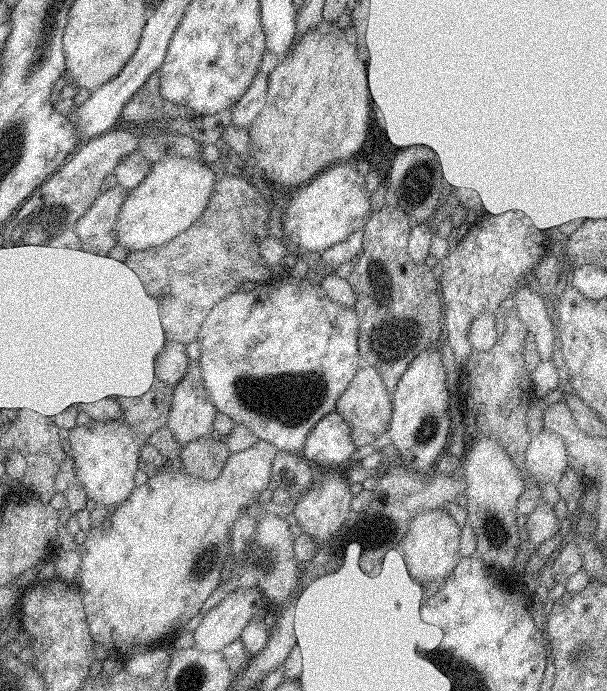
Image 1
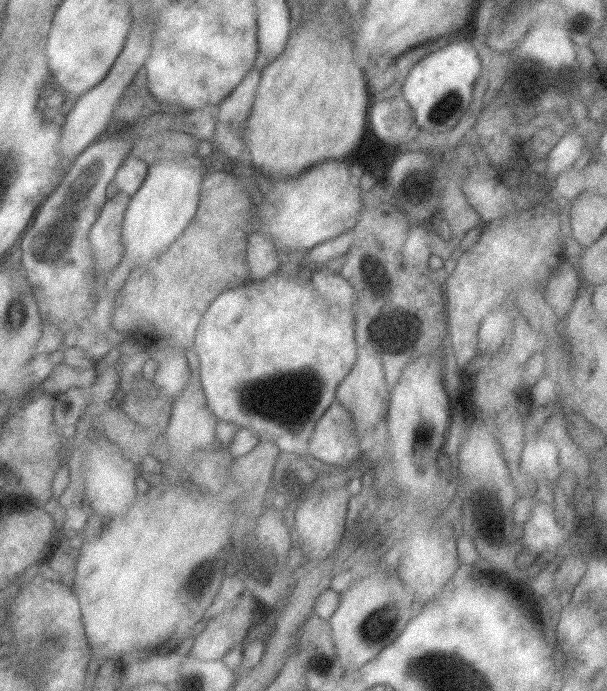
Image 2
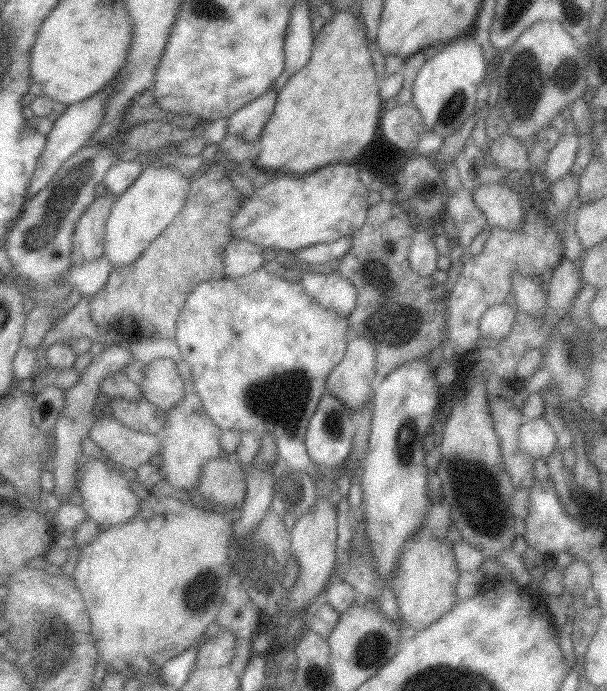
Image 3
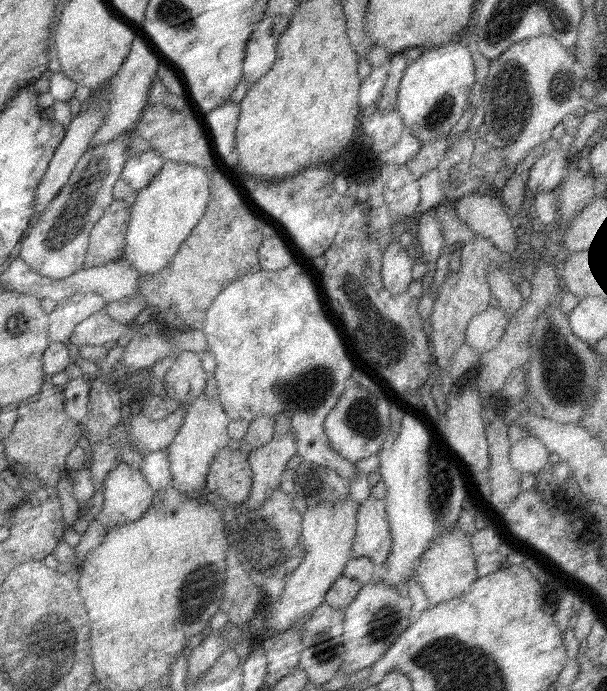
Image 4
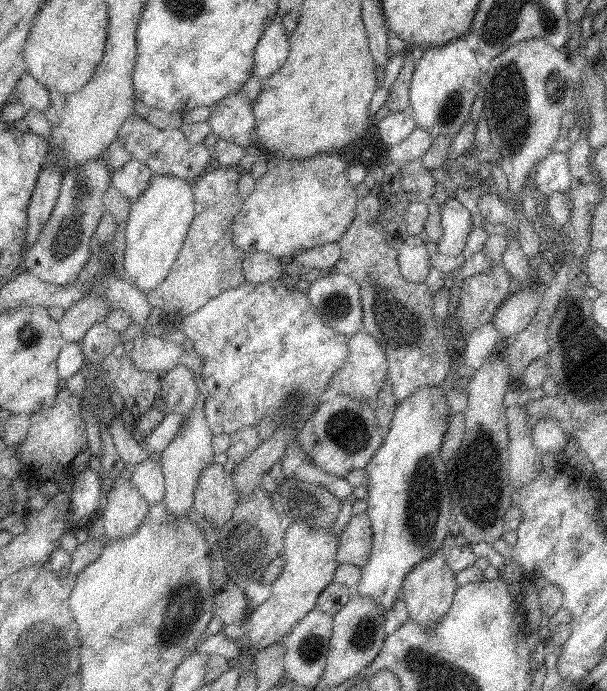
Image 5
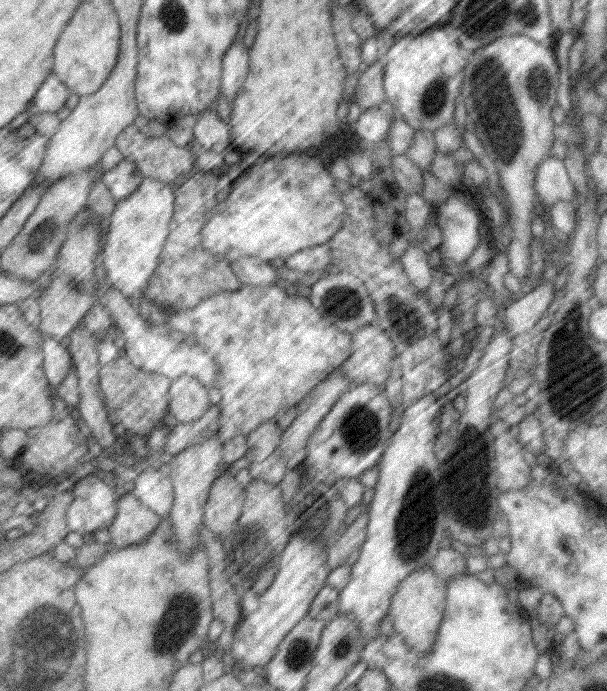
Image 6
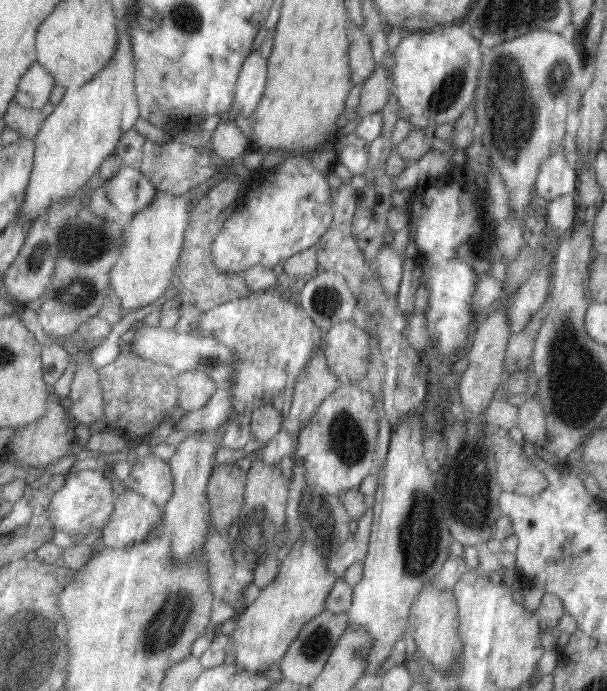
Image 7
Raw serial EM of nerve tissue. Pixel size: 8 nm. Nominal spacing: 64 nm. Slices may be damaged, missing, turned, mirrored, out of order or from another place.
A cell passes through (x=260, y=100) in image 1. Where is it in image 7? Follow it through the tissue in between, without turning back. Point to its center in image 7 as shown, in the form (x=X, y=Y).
(x=229, y=144)

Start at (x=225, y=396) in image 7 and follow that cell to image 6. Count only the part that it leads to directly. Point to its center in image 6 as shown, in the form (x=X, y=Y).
(x=183, y=435)

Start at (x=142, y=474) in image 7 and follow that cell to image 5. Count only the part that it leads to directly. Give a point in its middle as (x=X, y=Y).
(x=149, y=478)

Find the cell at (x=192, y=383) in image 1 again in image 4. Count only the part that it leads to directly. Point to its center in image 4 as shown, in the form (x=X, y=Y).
(x=203, y=432)

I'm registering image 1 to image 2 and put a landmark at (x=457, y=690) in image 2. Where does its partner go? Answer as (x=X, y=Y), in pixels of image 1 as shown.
(x=458, y=684)

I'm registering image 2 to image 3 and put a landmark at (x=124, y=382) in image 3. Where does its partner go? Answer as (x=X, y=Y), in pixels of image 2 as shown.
(x=139, y=381)

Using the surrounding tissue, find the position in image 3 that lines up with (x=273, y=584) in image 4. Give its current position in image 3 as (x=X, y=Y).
(x=268, y=602)

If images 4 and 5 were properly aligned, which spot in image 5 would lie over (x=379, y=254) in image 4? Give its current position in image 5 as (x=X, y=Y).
(x=400, y=241)

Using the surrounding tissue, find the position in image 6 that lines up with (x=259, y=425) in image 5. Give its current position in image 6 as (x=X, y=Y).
(x=274, y=425)

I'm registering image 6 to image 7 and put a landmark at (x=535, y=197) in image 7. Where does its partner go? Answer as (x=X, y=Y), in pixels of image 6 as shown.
(x=534, y=204)

